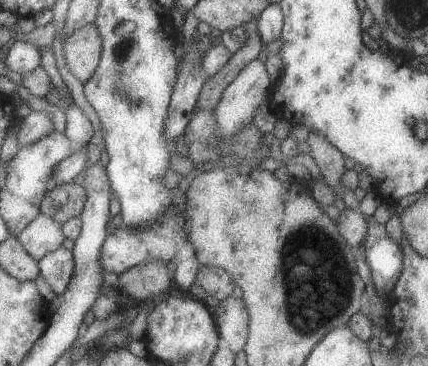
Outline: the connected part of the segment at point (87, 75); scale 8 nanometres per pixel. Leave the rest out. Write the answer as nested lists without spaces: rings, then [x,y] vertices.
[[[97,22],[66,34],[63,40],[68,71],[86,86],[98,73],[104,54],[104,37]]]

